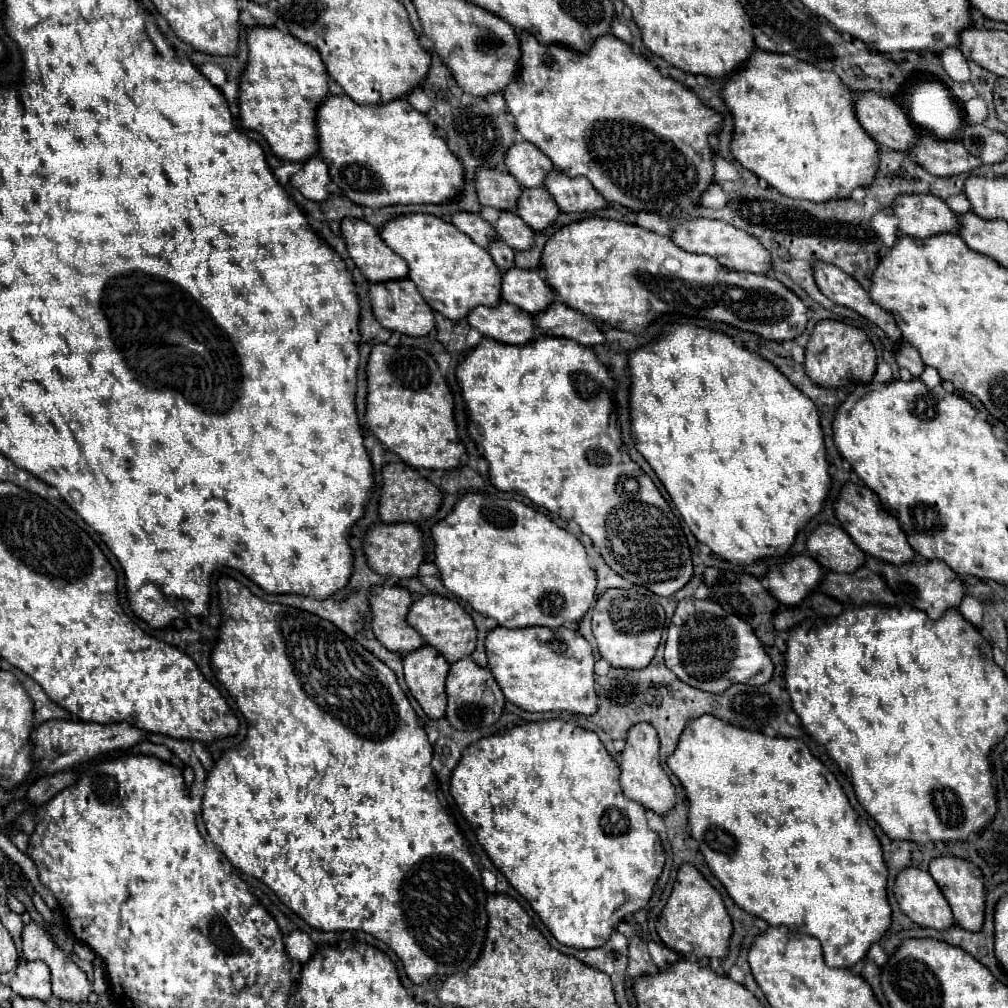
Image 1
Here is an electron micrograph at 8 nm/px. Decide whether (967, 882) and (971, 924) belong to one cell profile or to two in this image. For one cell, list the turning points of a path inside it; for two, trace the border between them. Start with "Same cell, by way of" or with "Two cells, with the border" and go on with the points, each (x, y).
Same cell, by way of (972, 884), (978, 900), (977, 917)

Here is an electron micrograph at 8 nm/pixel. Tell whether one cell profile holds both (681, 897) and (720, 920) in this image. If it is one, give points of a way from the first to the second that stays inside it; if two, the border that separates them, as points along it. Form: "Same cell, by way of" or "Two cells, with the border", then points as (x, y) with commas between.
Same cell, by way of (710, 892), (717, 908)

